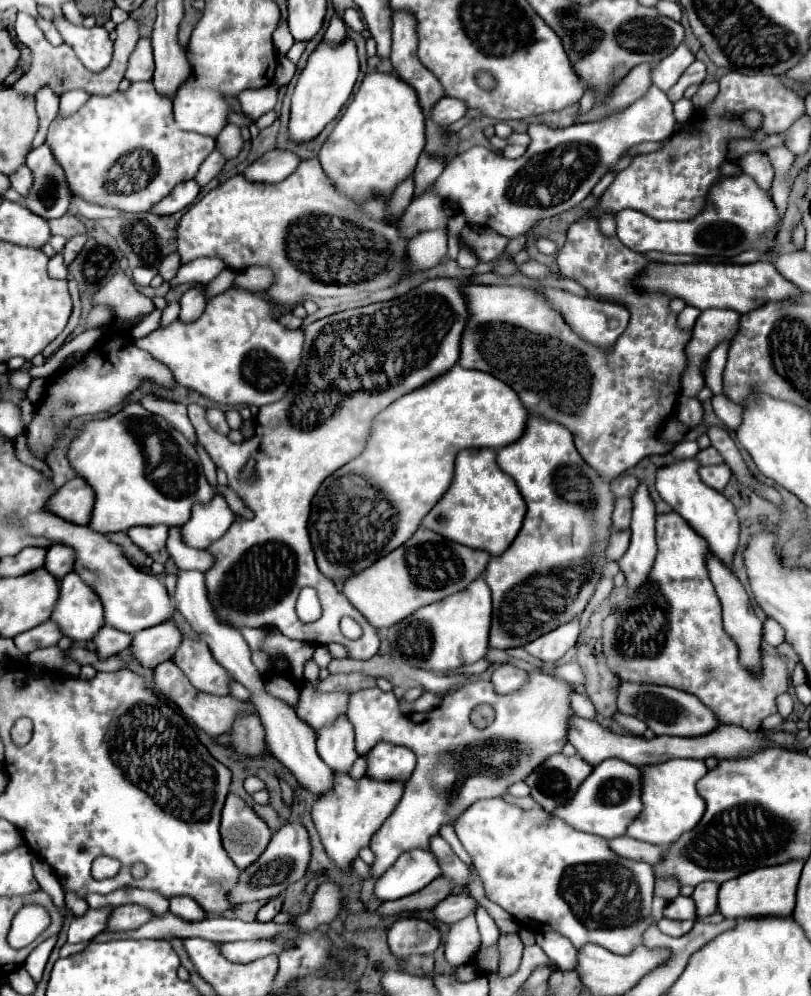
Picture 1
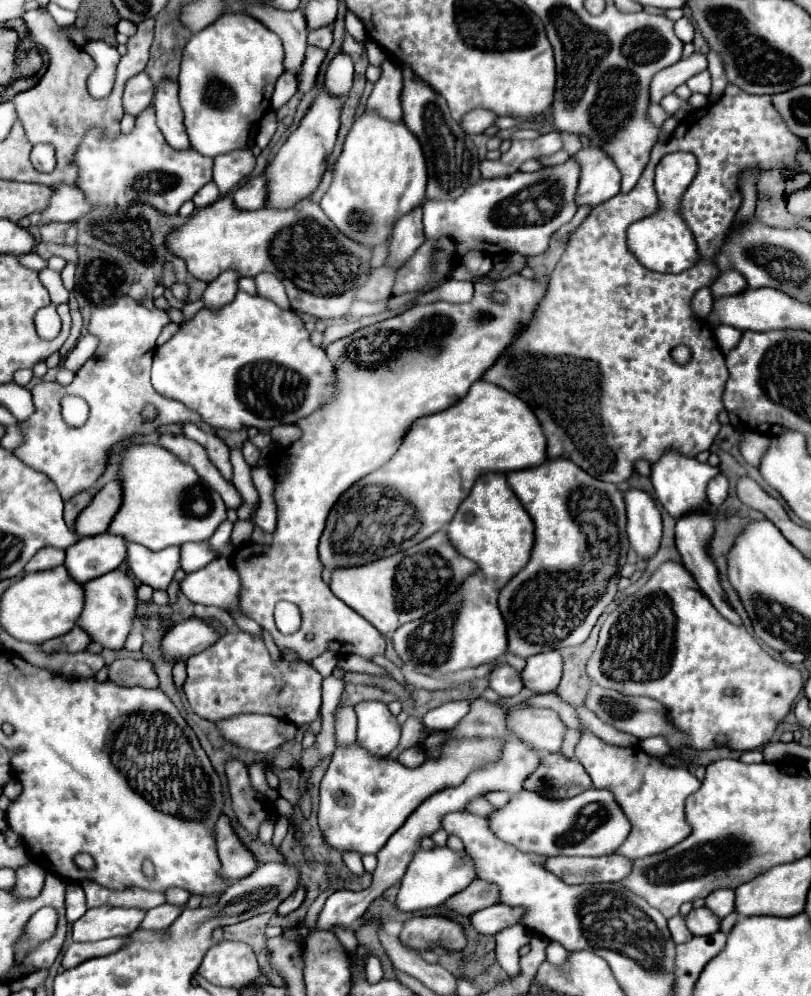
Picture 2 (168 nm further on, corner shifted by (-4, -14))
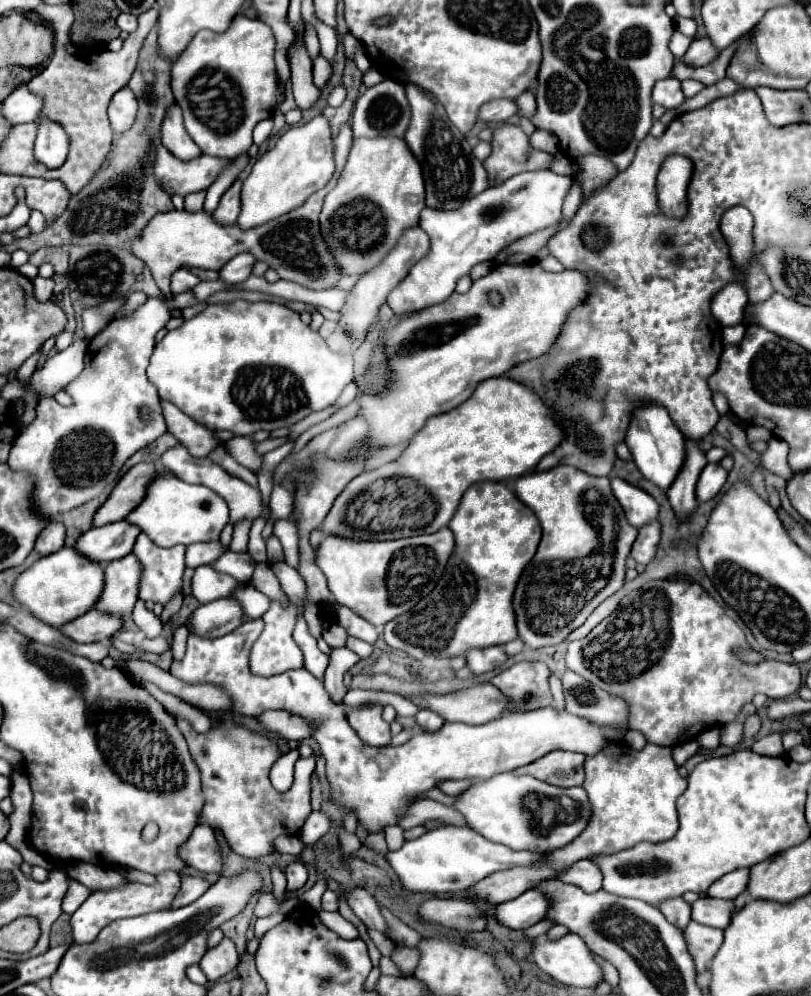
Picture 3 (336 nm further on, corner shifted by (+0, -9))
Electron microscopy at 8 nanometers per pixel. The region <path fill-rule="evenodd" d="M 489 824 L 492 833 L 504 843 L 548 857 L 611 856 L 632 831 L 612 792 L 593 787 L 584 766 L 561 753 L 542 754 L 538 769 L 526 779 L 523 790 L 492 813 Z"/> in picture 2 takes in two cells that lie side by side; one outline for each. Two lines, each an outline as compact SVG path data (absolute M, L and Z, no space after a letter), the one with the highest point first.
M561 753L542 754L538 769L524 782L523 789L548 800L566 800L593 787L584 766Z
M595 787L566 800L548 800L523 789L490 815L489 824L492 833L504 843L548 857L611 856L632 831L632 824L612 792Z

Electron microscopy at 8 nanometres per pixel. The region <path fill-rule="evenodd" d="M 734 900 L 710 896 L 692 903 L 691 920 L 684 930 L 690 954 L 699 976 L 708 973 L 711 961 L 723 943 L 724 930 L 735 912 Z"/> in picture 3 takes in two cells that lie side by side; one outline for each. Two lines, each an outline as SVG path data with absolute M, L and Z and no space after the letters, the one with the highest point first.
M710 896L699 897L692 903L691 920L702 925L725 930L735 912L734 900L718 899Z
M690 920L684 930L690 954L695 961L696 972L699 976L708 973L711 961L723 943L724 930L702 925Z

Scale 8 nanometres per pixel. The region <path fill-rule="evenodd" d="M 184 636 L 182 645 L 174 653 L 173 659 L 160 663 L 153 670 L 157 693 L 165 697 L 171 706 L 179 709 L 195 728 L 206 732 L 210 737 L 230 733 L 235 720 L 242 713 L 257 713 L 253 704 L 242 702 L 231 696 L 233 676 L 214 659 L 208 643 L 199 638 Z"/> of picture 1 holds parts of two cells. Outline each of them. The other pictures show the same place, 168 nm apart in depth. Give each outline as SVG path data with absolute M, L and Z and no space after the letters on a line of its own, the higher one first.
M184 636L182 645L174 653L173 662L198 692L229 696L235 679L214 659L208 643L196 637L193 639Z
M173 659L160 663L153 672L157 693L165 697L171 706L179 709L181 714L184 715L187 721L195 728L198 727L210 737L216 738L217 736L230 733L233 725L235 725L235 720L237 720L242 713L257 713L252 703L242 702L238 697L231 695L216 696L198 692L198 690L191 686L188 678L185 678L184 672L176 666Z

